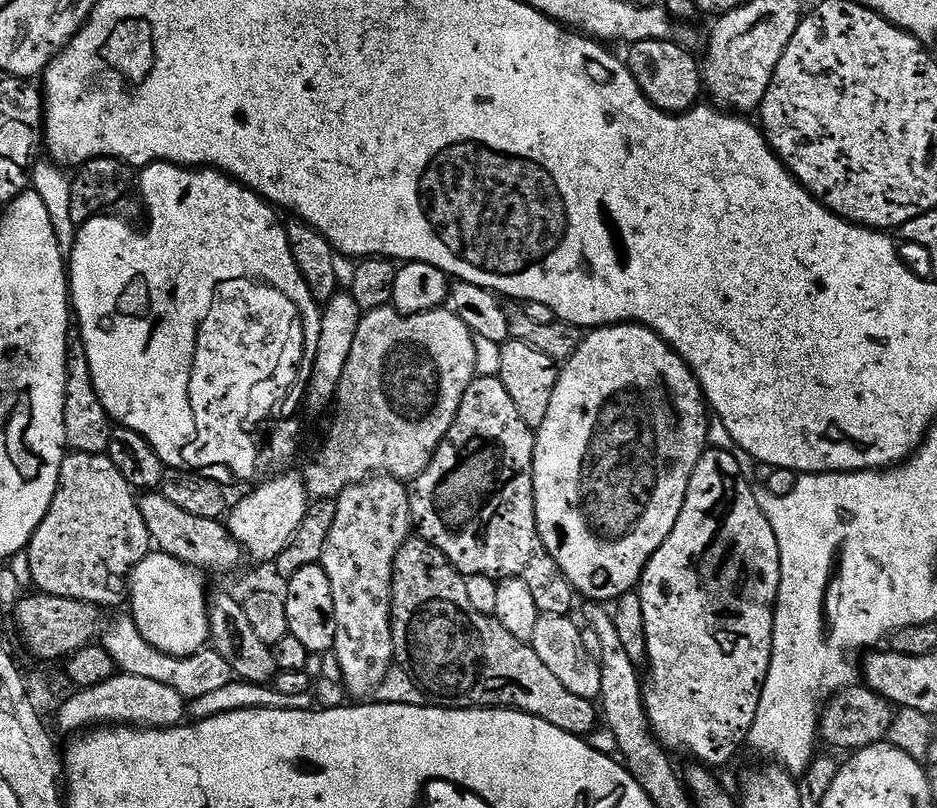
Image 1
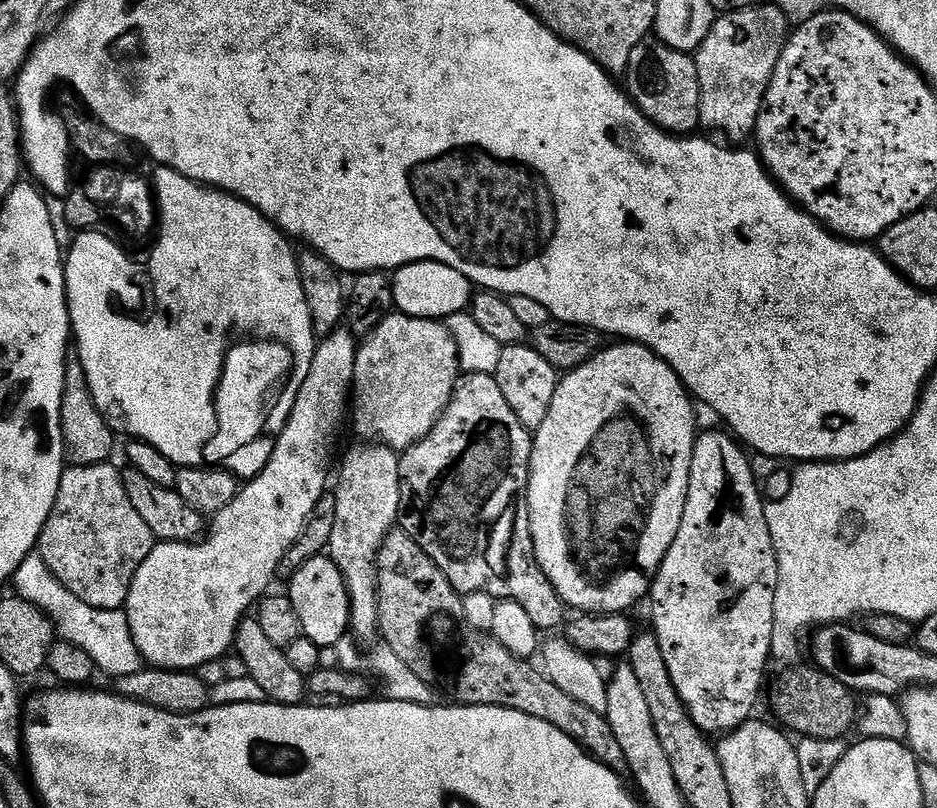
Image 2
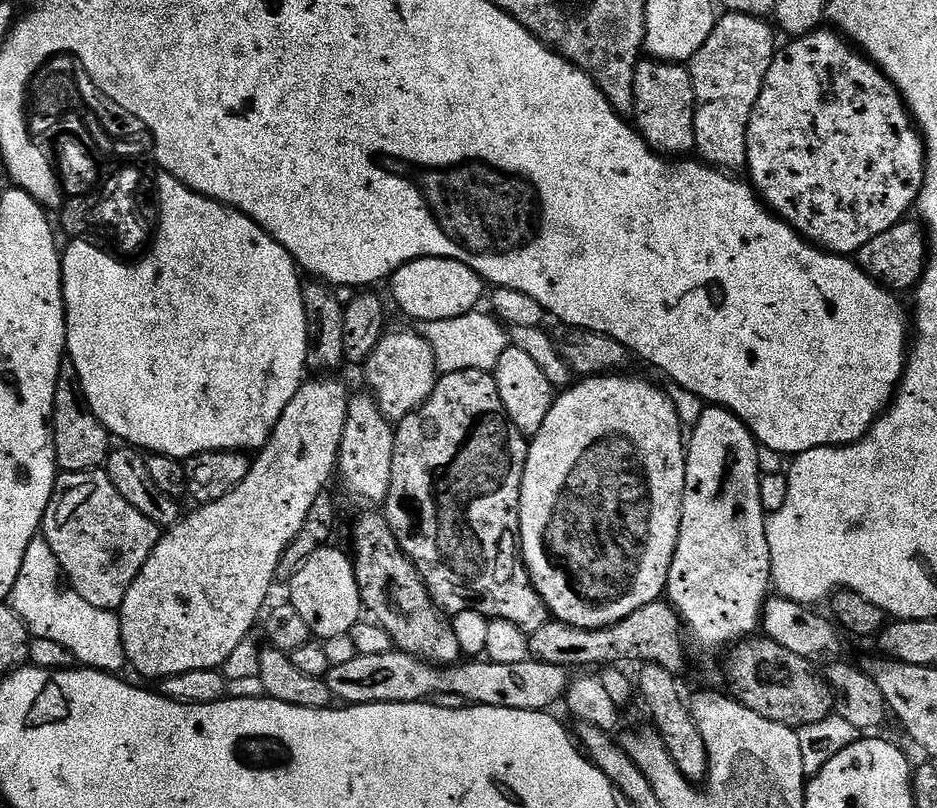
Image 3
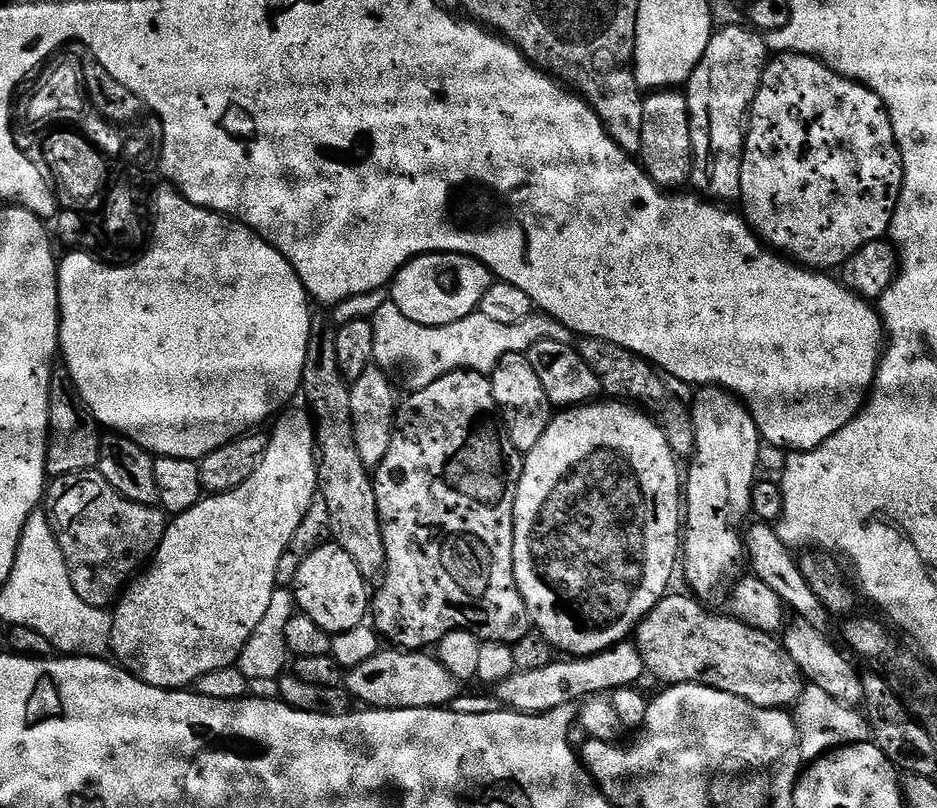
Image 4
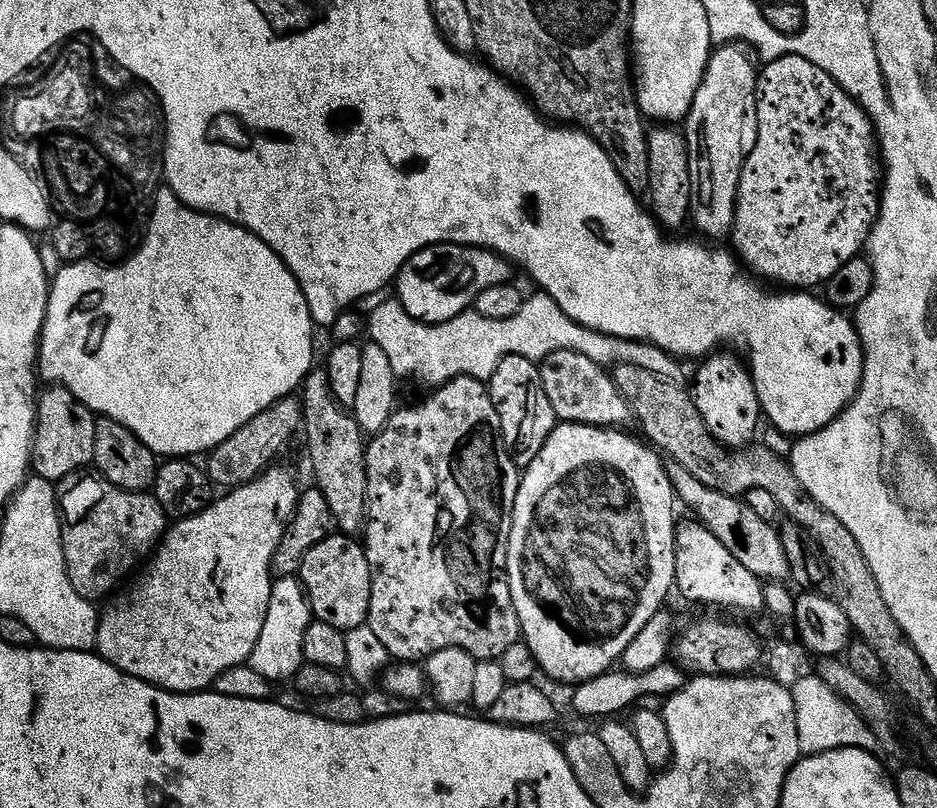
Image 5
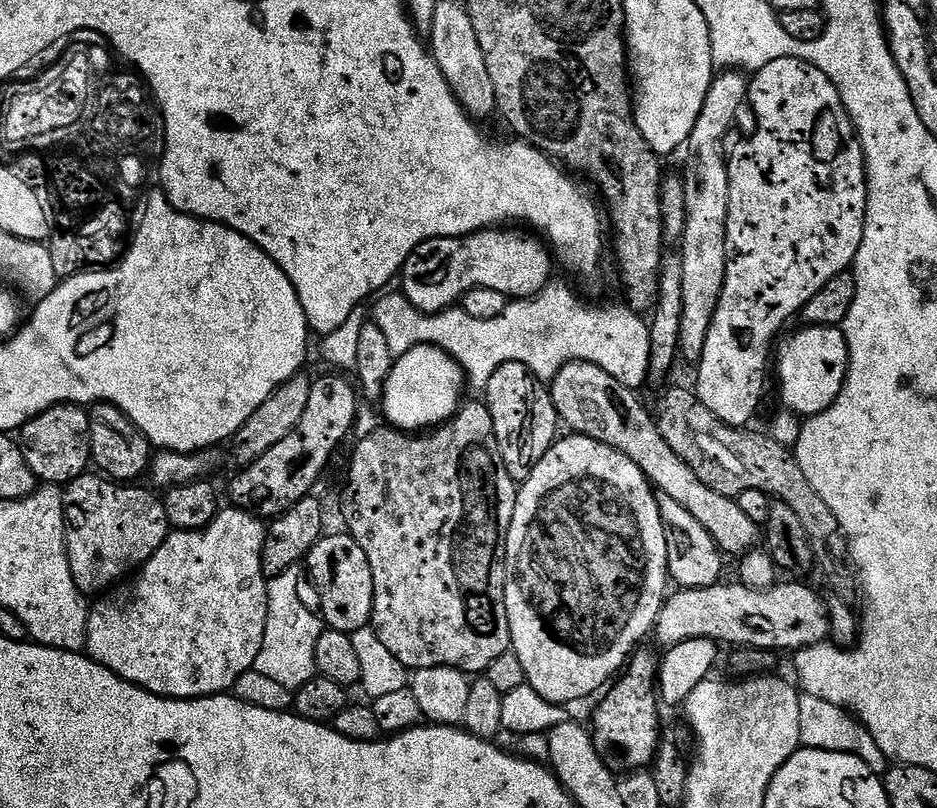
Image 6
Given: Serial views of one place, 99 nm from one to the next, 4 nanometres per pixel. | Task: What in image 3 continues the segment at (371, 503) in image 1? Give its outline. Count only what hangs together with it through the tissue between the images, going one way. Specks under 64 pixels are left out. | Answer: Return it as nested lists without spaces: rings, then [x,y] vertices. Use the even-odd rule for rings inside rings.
[[[353,395],[348,401],[348,421],[340,443],[338,472],[341,477],[344,475],[345,486],[358,499],[383,505],[392,486],[396,433],[393,421],[384,415],[375,395],[367,395]]]

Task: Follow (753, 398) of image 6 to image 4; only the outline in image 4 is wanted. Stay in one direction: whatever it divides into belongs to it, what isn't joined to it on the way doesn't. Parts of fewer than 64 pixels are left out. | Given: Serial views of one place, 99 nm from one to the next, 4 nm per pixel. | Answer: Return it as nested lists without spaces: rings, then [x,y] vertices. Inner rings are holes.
[[[785,52],[777,55],[764,70],[760,79],[760,92],[752,104],[750,119],[746,125],[744,142],[744,161],[742,162],[742,178],[740,179],[740,200],[744,209],[743,215],[748,221],[748,227],[760,237],[767,247],[791,258],[795,263],[813,270],[836,270],[846,262],[866,242],[881,239],[892,227],[892,215],[896,203],[900,201],[900,191],[904,185],[904,163],[898,142],[894,138],[894,130],[890,122],[890,114],[878,98],[864,84],[848,80],[830,70],[815,56],[802,56],[798,52]],[[704,386],[697,392],[700,393],[696,401],[690,404],[696,450],[692,469],[686,472],[686,535],[682,540],[682,564],[688,567],[688,580],[698,591],[712,592],[735,570],[736,559],[739,556],[741,559],[746,552],[742,529],[752,510],[751,492],[758,480],[756,467],[760,464],[762,437],[747,407],[732,393],[715,386]]]

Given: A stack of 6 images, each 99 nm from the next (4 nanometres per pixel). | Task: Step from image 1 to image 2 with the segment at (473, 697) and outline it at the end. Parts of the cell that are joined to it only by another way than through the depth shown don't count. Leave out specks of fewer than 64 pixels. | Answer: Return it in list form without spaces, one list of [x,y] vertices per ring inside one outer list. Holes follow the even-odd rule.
[[[393,530],[384,539],[378,550],[376,585],[379,635],[422,682],[439,689],[449,701],[460,706],[493,704],[495,708],[513,708],[531,719],[550,722],[561,736],[568,737],[607,768],[625,767],[622,748],[605,713],[574,702],[539,667],[531,668],[527,659],[510,654],[487,631],[471,628],[464,620],[461,593],[450,586],[446,574],[438,570],[410,534]]]

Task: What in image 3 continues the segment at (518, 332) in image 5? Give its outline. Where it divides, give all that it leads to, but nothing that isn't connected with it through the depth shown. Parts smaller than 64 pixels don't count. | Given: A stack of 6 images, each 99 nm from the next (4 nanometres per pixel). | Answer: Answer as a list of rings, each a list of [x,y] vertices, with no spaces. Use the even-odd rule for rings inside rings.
[[[483,310],[467,312],[449,320],[430,320],[423,325],[422,335],[436,355],[435,367],[441,373],[458,370],[492,372],[510,346],[510,336],[505,325],[495,315]]]

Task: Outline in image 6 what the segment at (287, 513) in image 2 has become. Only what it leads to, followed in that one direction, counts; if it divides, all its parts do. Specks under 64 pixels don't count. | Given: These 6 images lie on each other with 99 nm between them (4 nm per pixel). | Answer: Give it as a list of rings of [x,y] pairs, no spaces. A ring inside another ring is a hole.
[[[228,506],[228,509],[225,507],[220,510],[213,521],[204,529],[169,531],[168,540],[162,542],[162,546],[158,546],[158,550],[145,562],[144,567],[139,569],[138,575],[131,581],[133,584],[125,592],[116,592],[120,590],[109,591],[103,598],[95,601],[97,604],[93,603],[91,605],[88,614],[87,655],[97,660],[102,666],[109,668],[115,676],[121,676],[126,682],[136,684],[138,687],[146,689],[147,692],[152,692],[156,696],[162,696],[170,700],[197,700],[203,696],[219,696],[231,693],[235,689],[238,678],[244,672],[255,669],[258,650],[262,650],[262,638],[266,634],[268,580],[262,566],[265,535],[266,524],[263,519],[235,506]]]

